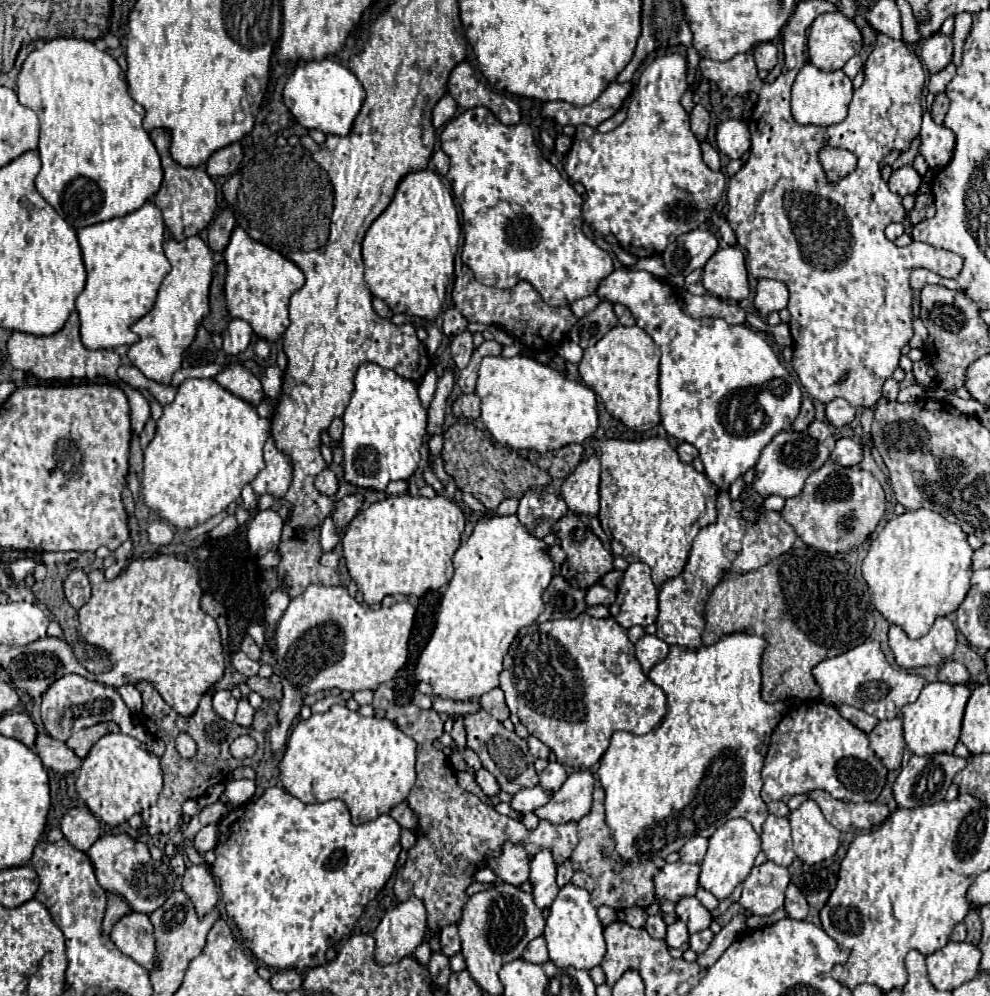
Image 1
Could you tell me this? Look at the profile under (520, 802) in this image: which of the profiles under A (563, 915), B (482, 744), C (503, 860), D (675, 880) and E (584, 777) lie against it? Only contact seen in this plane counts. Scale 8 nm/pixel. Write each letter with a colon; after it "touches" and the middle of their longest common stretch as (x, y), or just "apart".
A: apart
B: touches (524, 788)
C: apart
D: apart
E: touches (544, 804)

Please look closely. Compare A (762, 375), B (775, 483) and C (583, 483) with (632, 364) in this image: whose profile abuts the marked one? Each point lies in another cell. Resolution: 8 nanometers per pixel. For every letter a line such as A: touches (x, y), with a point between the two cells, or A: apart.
A: touches (659, 366)
B: apart
C: apart

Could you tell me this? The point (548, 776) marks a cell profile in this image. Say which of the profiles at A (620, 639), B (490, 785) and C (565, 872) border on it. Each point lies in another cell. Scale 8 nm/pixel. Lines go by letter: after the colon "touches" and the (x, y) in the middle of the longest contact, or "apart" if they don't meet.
A: touches (562, 764)
B: apart
C: apart

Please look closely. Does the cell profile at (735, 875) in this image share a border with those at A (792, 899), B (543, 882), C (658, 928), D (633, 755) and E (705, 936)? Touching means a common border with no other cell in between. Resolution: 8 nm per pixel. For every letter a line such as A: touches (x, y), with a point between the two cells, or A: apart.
A: apart
B: apart
C: apart
D: touches (733, 819)
E: apart

